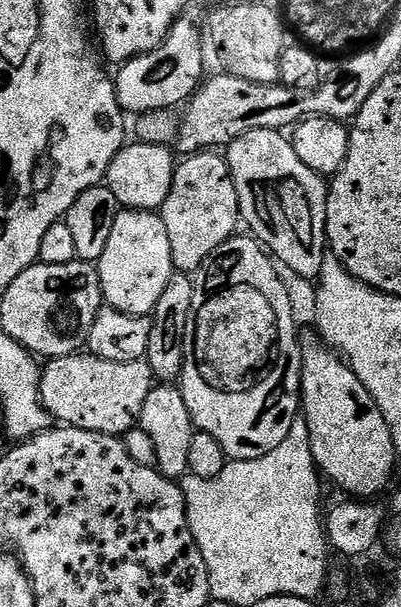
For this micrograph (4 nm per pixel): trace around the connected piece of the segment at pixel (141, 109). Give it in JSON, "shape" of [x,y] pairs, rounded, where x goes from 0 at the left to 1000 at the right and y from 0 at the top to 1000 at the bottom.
{"shape":[[[464,26],[446,30],[411,66],[387,82],[372,82],[302,104],[297,115],[304,117],[289,122],[284,143],[294,153],[294,170],[317,189],[342,191],[392,181],[431,183],[471,168],[504,140],[509,133],[504,114],[514,109],[514,96],[504,91],[509,56],[499,43],[494,51],[491,40],[471,36],[469,30]]]}

